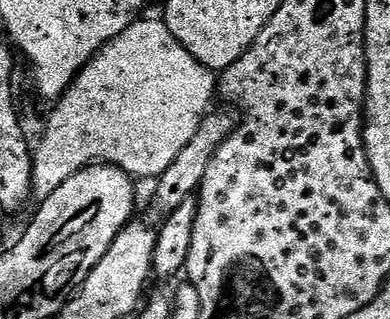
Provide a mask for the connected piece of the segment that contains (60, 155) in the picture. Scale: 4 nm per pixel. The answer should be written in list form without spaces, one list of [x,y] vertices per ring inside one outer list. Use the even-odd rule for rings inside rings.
[[[163,19],[136,20],[90,61],[64,95],[55,101],[53,108],[56,109],[44,128],[44,137],[34,148],[33,193],[40,198],[54,194],[66,178],[78,174],[89,164],[114,164],[133,178],[159,178],[170,162],[182,154],[186,142],[194,138],[201,120],[213,107],[212,96],[214,100],[217,92],[218,80],[212,69],[202,66],[180,45]]]

